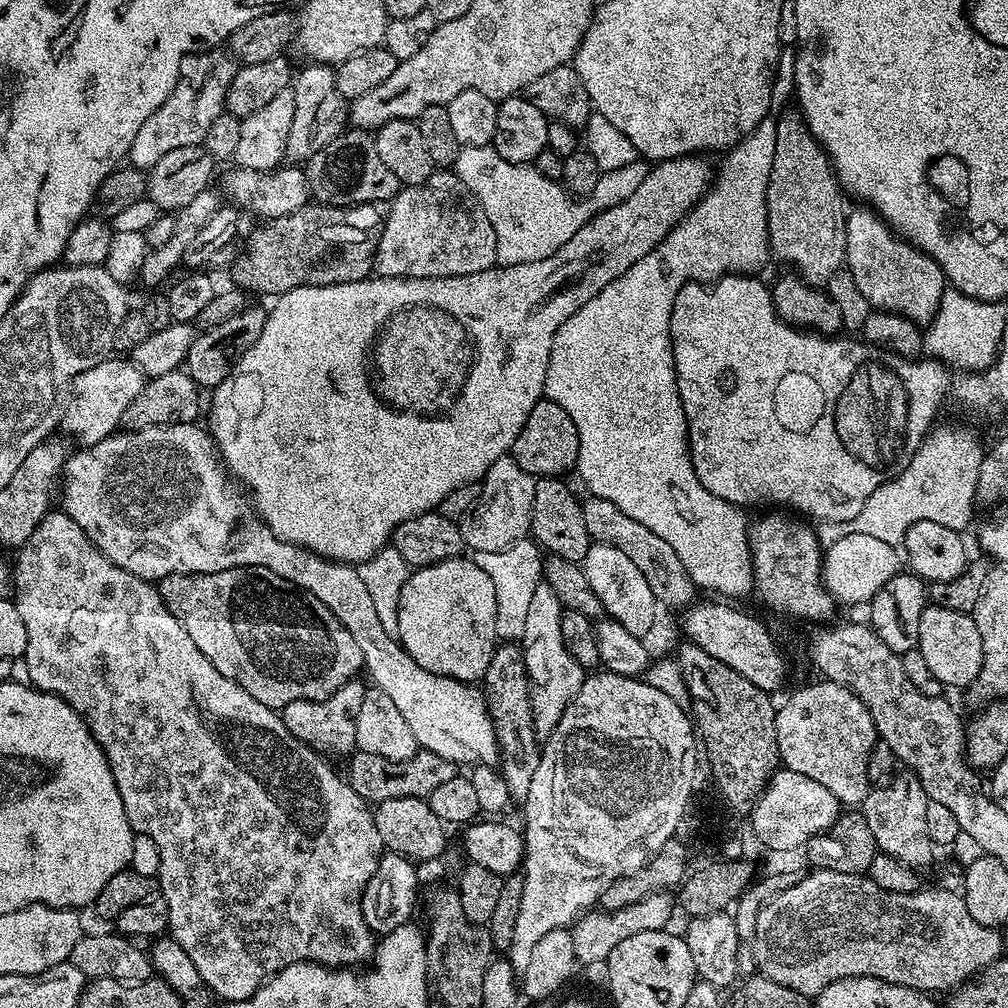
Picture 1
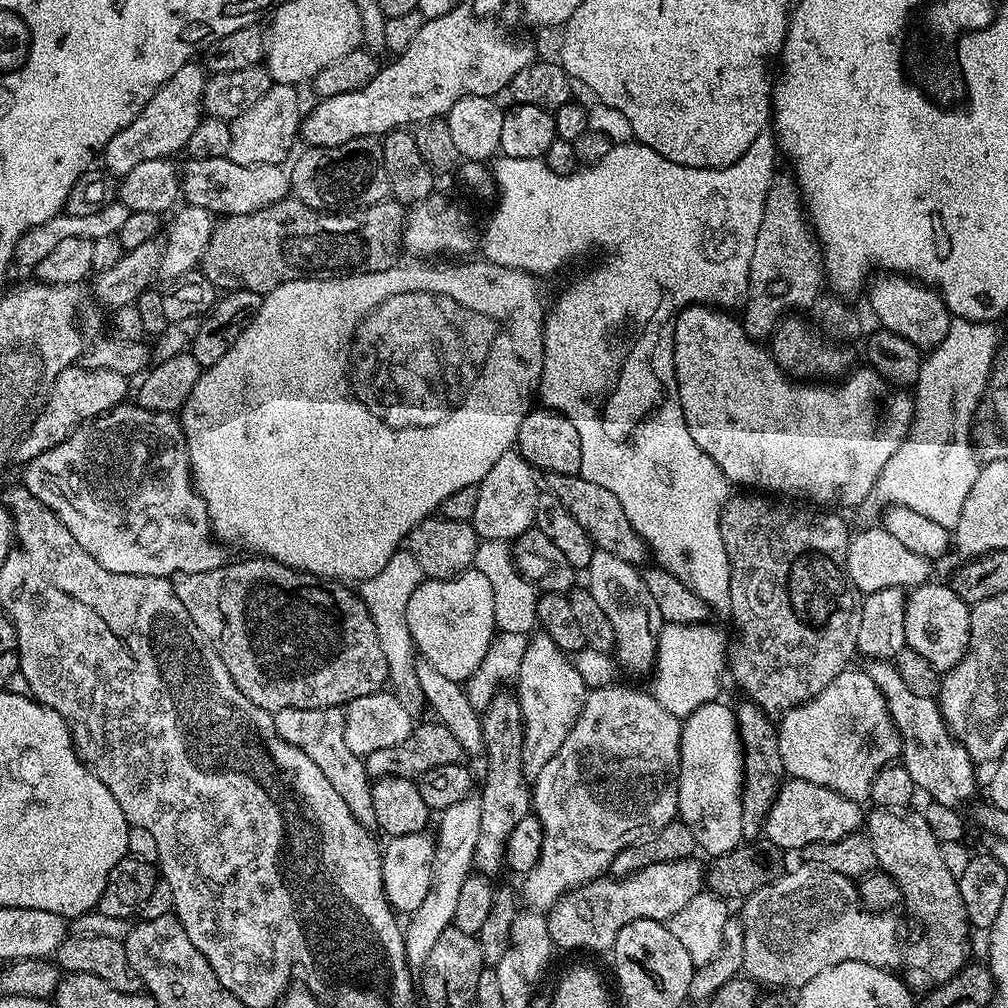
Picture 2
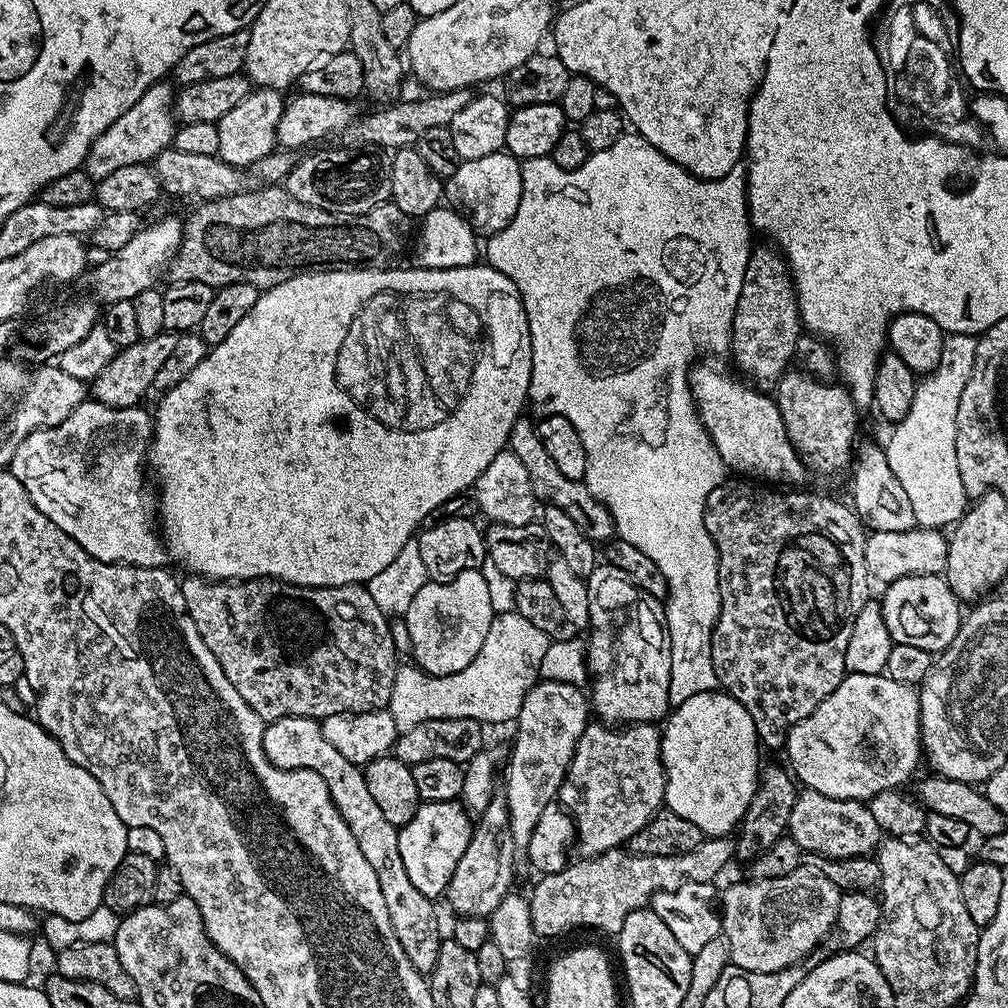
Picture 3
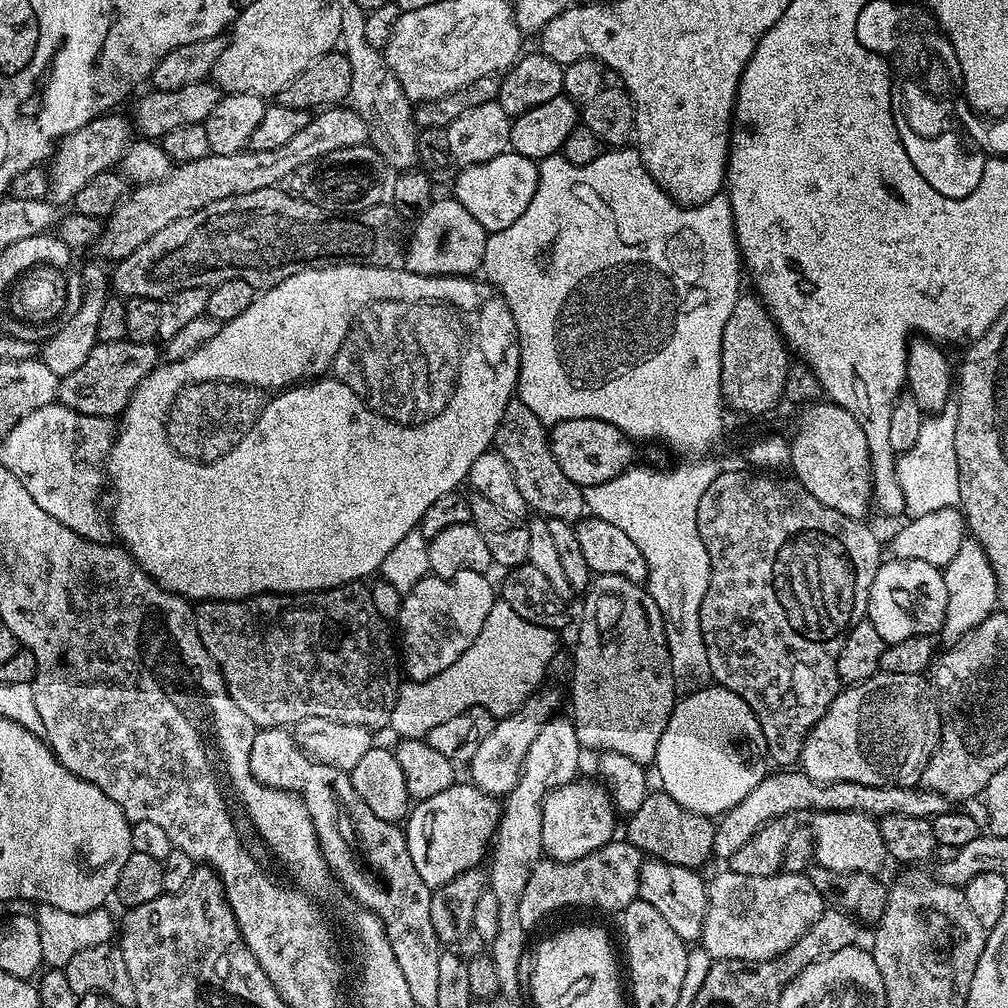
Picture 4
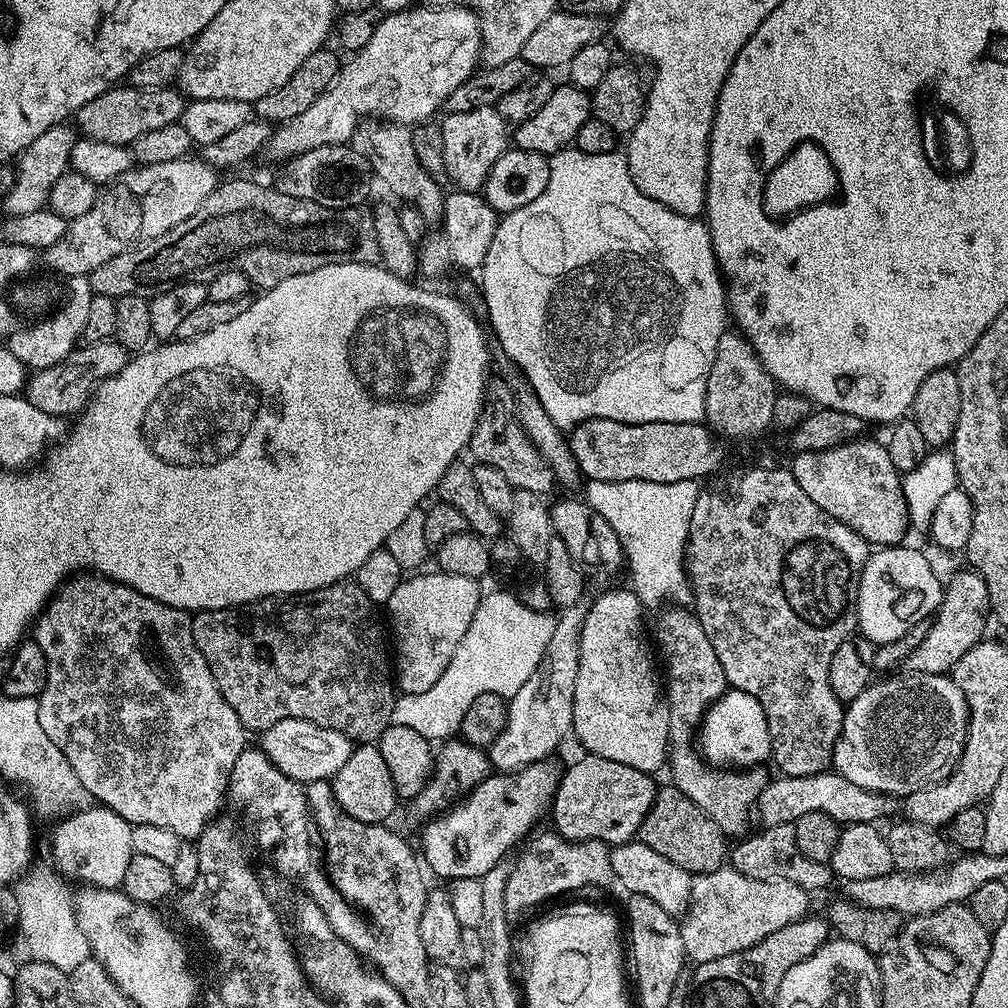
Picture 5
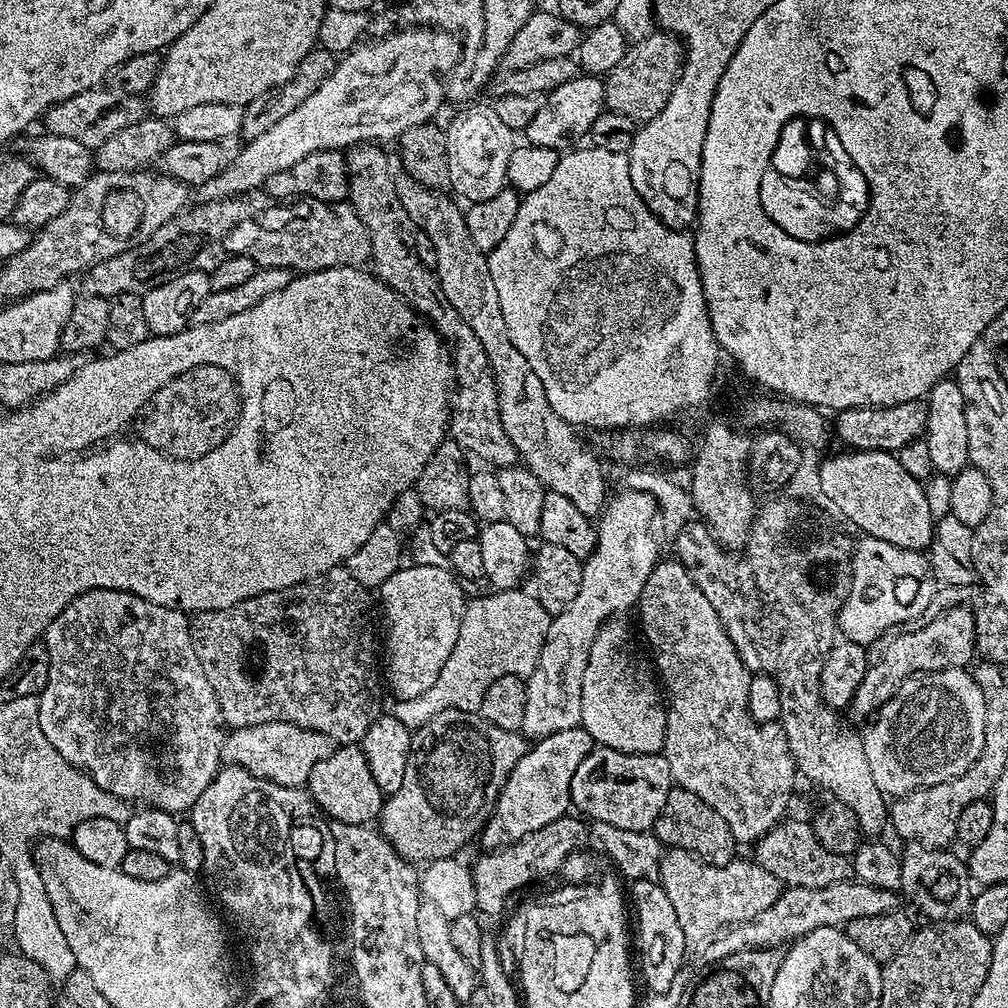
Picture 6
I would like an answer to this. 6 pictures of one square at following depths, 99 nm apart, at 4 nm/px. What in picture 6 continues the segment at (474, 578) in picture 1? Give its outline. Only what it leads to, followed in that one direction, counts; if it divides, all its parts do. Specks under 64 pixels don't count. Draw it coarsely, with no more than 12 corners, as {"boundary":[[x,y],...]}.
{"boundary":[[439,564],[378,589],[386,688],[418,698],[458,642],[466,595]]}

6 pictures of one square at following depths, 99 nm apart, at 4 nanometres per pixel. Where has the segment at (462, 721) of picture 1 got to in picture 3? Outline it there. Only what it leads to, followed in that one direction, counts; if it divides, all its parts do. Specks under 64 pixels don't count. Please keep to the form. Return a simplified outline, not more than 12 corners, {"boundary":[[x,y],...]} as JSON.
{"boundary":[[88,398],[10,470],[104,564],[163,568],[144,406]]}

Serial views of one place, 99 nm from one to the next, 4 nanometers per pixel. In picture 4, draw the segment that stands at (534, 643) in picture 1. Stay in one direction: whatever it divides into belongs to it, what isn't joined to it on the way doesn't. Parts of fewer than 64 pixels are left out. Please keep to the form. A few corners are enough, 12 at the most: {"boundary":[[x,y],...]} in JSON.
{"boundary":[[553,715],[503,801],[488,867],[499,928],[490,955],[515,997],[528,929],[518,905],[544,858],[542,806],[580,768]]}

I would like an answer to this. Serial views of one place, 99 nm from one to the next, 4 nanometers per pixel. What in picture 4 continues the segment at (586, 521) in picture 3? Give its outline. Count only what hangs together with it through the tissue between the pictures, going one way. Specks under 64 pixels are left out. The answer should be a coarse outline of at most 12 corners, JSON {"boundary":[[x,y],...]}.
{"boundary":[[513,398],[494,451],[510,462],[537,517],[586,515],[584,489],[562,474],[549,429]]}

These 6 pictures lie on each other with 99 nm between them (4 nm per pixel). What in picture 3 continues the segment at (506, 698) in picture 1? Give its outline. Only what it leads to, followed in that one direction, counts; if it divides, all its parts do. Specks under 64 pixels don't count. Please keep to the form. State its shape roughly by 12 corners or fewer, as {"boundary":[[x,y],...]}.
{"boundary":[[508,803],[478,813],[444,898],[488,918],[513,887]]}

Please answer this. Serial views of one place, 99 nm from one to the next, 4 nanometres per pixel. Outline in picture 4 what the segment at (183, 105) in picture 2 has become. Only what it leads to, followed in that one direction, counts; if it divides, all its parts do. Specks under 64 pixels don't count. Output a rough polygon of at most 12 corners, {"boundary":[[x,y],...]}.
{"boundary":[[117,114],[86,122],[57,143],[46,196],[71,205],[113,169],[134,139]]}

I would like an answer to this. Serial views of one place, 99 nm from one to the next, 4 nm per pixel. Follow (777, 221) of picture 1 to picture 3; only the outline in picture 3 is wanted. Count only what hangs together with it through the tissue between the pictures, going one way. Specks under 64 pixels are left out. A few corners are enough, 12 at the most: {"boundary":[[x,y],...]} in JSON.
{"boundary":[[753,247],[730,341],[735,371],[775,389],[802,333],[788,262]]}

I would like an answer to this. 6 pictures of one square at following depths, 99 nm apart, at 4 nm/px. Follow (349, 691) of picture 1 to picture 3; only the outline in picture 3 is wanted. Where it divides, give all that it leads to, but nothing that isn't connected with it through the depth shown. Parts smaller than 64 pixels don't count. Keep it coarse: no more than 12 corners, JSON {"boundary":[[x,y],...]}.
{"boundary":[[321,721],[264,729],[322,774],[338,814],[378,874],[392,925],[419,972],[442,943],[433,897],[418,894],[363,767],[326,742]]}

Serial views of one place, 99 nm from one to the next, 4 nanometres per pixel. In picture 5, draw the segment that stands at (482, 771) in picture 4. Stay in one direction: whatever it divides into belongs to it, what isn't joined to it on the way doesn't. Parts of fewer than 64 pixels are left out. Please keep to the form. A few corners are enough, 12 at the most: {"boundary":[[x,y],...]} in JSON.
{"boundary":[[588,604],[556,616],[546,654],[507,701],[496,772],[547,760],[570,736]]}

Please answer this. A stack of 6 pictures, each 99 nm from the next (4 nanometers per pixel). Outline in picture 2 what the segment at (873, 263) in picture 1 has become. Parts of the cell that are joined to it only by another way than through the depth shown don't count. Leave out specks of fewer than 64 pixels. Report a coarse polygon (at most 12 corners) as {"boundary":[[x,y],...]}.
{"boundary":[[903,274],[871,281],[879,327],[921,350],[954,319],[940,293]]}

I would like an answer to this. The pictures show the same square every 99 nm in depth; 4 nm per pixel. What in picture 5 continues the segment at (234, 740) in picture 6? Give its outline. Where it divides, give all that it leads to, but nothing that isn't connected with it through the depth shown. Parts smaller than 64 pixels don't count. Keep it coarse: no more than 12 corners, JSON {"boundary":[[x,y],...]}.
{"boundary":[[298,718],[259,733],[260,751],[303,784],[331,781],[353,740]]}

